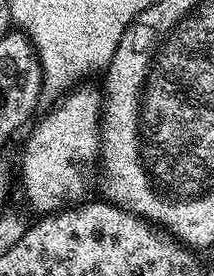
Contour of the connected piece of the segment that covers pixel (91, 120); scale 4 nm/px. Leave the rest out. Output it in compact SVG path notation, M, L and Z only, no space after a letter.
M90 85L79 86L57 104L47 119L26 139L26 152L22 155L22 175L26 178L26 191L30 199L42 209L58 209L67 201L79 198L82 191L82 159L95 154L100 143L100 108L102 96Z

